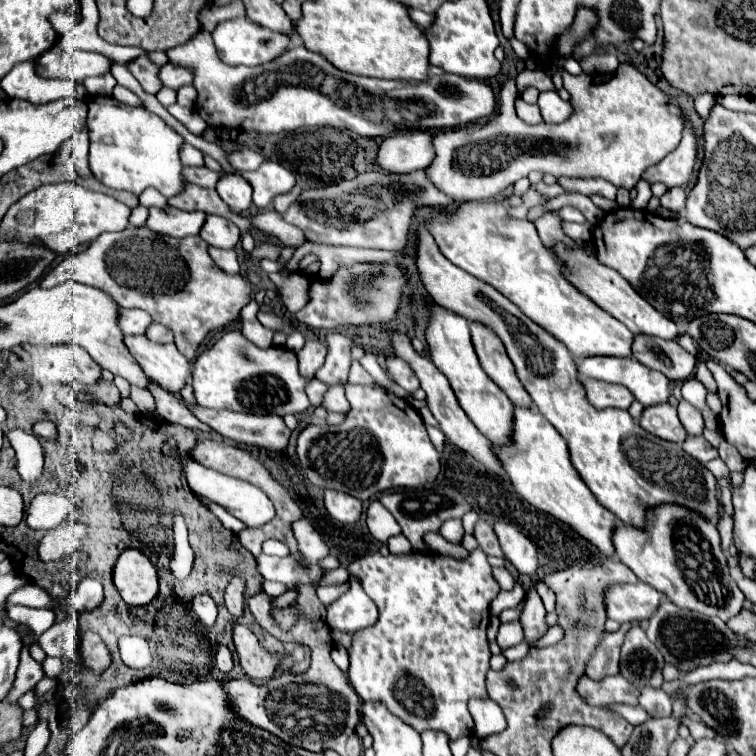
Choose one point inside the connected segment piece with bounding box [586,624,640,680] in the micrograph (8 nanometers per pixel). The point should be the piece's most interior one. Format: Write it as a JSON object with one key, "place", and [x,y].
{"place":[604,661]}

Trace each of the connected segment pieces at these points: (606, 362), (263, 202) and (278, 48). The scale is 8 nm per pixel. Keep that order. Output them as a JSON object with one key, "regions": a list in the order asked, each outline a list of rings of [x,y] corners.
{"regions":[[[[614,356],[586,358],[578,362],[578,374],[594,380],[622,384],[644,406],[664,404],[672,396],[670,380],[664,374],[646,368],[634,358],[614,358]]],[[[264,160],[264,164],[260,164],[258,170],[240,172],[240,174],[252,184],[254,204],[258,208],[272,206],[272,198],[276,194],[284,194],[296,184],[292,172],[286,170],[282,164],[272,162],[272,160]]],[[[246,16],[220,22],[216,26],[216,30],[212,32],[212,38],[214,44],[216,44],[216,50],[218,50],[220,60],[226,62],[226,64],[230,64],[230,66],[238,66],[238,64],[260,66],[260,64],[266,64],[266,62],[276,60],[290,46],[290,36],[284,36],[280,32],[272,32],[272,30],[268,30],[264,26],[258,26],[252,20],[248,20]]]]}

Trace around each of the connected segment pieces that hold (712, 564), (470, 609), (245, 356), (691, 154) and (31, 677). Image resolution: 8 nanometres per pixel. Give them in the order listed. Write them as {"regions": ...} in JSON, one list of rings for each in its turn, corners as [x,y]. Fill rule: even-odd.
{"regions":[[[[658,504],[654,508],[646,510],[646,526],[636,528],[628,524],[618,524],[612,534],[612,542],[616,548],[616,556],[638,576],[638,580],[654,586],[656,590],[664,592],[676,606],[688,608],[706,616],[718,616],[724,622],[728,622],[732,616],[736,616],[742,610],[744,594],[736,586],[726,556],[720,546],[720,536],[716,526],[710,520],[704,520],[698,512],[692,512],[690,508],[684,508],[680,504]]],[[[476,548],[464,560],[454,560],[436,552],[414,552],[408,556],[368,554],[348,564],[348,574],[356,576],[378,606],[378,622],[360,628],[352,634],[348,648],[350,666],[348,680],[362,700],[378,700],[402,718],[406,724],[422,730],[442,730],[450,740],[472,736],[472,716],[468,712],[470,698],[484,698],[484,678],[490,670],[490,650],[486,628],[490,622],[490,602],[498,594],[498,584],[492,578],[492,566],[486,554]]],[[[240,330],[224,334],[210,350],[194,362],[194,396],[200,406],[248,414],[300,414],[310,402],[304,392],[304,378],[298,372],[296,354],[286,348],[262,350],[248,342]]],[[[684,114],[684,134],[680,146],[670,152],[660,164],[648,168],[644,172],[644,182],[656,184],[662,182],[666,188],[686,188],[696,172],[698,166],[698,146],[696,146],[696,134],[692,128],[690,118]]],[[[31,645],[24,646],[22,648],[22,654],[20,654],[20,666],[18,666],[18,672],[16,672],[16,680],[14,680],[14,686],[12,690],[8,692],[8,696],[4,700],[18,700],[20,696],[24,696],[28,690],[32,690],[42,678],[44,678],[44,672],[42,672],[42,666],[34,660],[30,660],[29,648]]]]}

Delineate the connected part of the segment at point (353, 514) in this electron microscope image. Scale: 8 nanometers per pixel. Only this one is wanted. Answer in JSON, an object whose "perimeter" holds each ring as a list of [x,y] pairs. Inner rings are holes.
{"perimeter":[[[326,490],[324,504],[326,504],[326,510],[330,512],[330,516],[342,524],[356,524],[362,516],[362,502],[344,492]]]}

